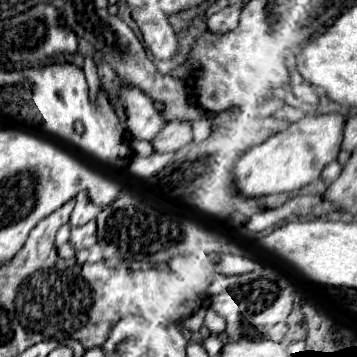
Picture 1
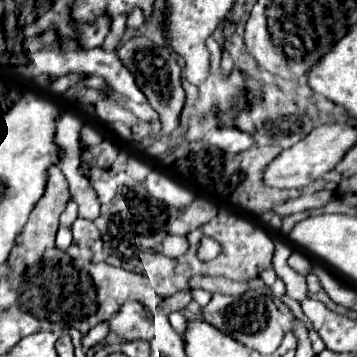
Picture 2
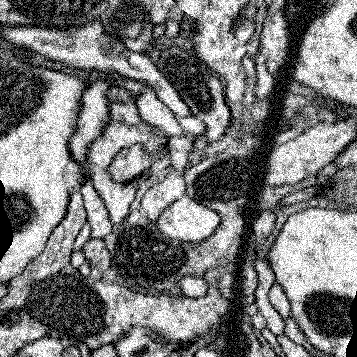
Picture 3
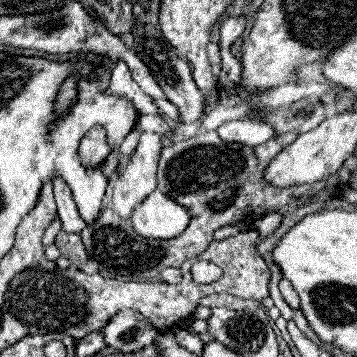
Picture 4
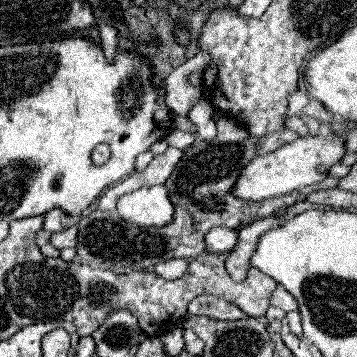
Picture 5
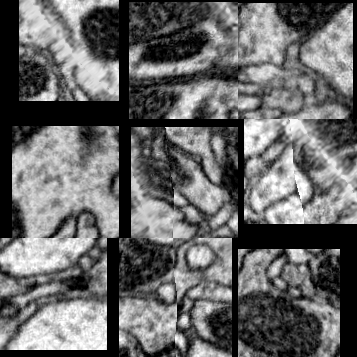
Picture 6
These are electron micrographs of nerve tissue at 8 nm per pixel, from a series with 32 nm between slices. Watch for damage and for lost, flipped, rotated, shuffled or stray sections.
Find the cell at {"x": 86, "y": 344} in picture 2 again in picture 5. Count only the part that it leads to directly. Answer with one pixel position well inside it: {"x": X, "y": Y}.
{"x": 86, "y": 351}

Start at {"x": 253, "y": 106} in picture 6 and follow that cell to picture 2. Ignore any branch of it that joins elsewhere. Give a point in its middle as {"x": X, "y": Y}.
{"x": 230, "y": 140}

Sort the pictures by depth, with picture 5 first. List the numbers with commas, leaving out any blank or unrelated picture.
5, 1, 6, 4, 3, 2

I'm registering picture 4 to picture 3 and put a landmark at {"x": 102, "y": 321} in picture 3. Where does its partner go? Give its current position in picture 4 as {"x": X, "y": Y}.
{"x": 88, "y": 310}

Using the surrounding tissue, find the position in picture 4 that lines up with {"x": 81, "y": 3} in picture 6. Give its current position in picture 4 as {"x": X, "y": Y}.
{"x": 304, "y": 274}

